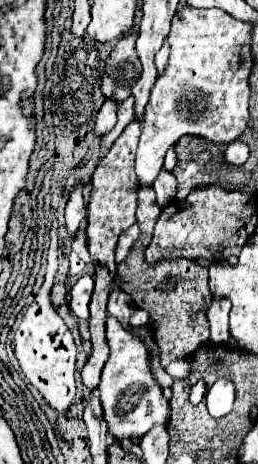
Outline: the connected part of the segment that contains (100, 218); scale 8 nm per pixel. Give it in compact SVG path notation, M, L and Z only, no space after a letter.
M133 118L123 134L115 140L111 150L101 158L99 166L93 172L91 178L91 198L87 204L87 248L95 266L95 290L91 298L91 322L93 320L105 320L107 316L107 300L113 284L113 276L117 272L115 264L115 246L119 240L119 234L135 224L135 206L137 206L137 174L133 170L133 158L135 148L139 142L143 122Z

